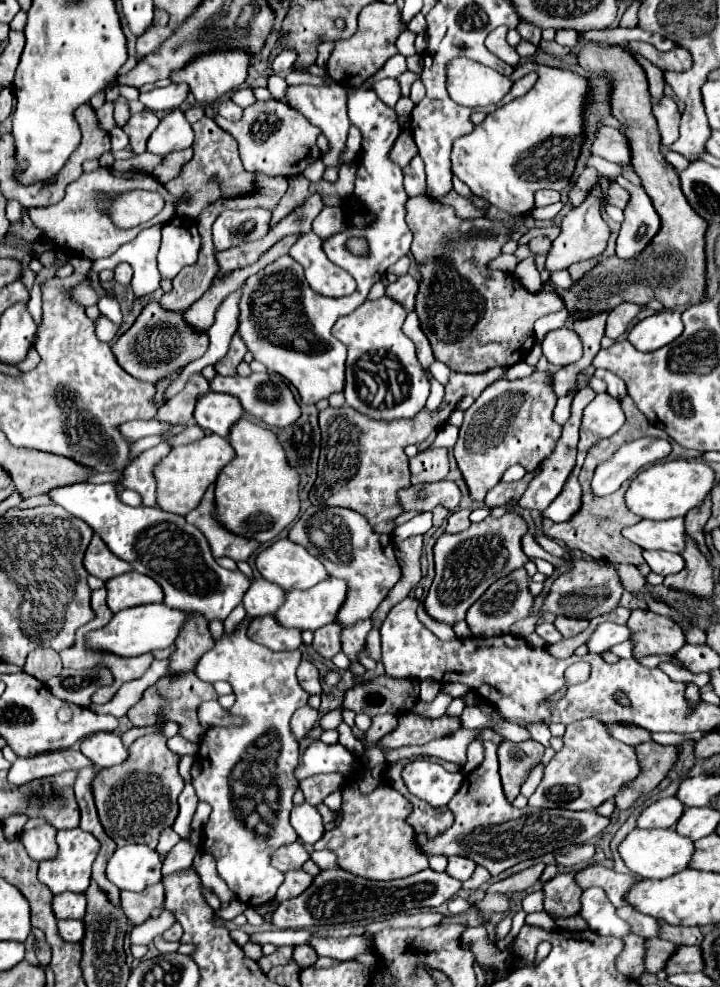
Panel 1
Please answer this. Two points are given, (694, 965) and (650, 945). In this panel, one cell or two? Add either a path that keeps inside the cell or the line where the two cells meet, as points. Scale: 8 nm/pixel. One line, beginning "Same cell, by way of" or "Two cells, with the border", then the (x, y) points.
Two cells, with the border (664, 970), (664, 965), (666, 964), (668, 957), (671, 957), (671, 954), (677, 949), (678, 945)

